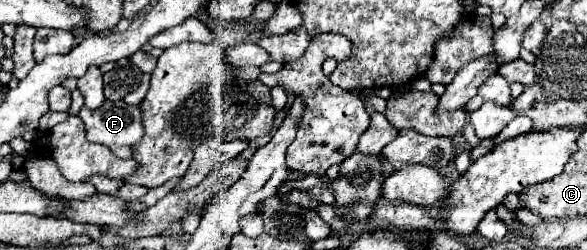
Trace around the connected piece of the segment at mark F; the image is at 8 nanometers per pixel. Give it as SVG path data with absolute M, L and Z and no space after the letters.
M103 101L103 105L95 111L85 105L77 113L85 127L85 137L91 143L101 145L127 145L131 147L143 135L141 111L135 105L127 105L125 101Z

